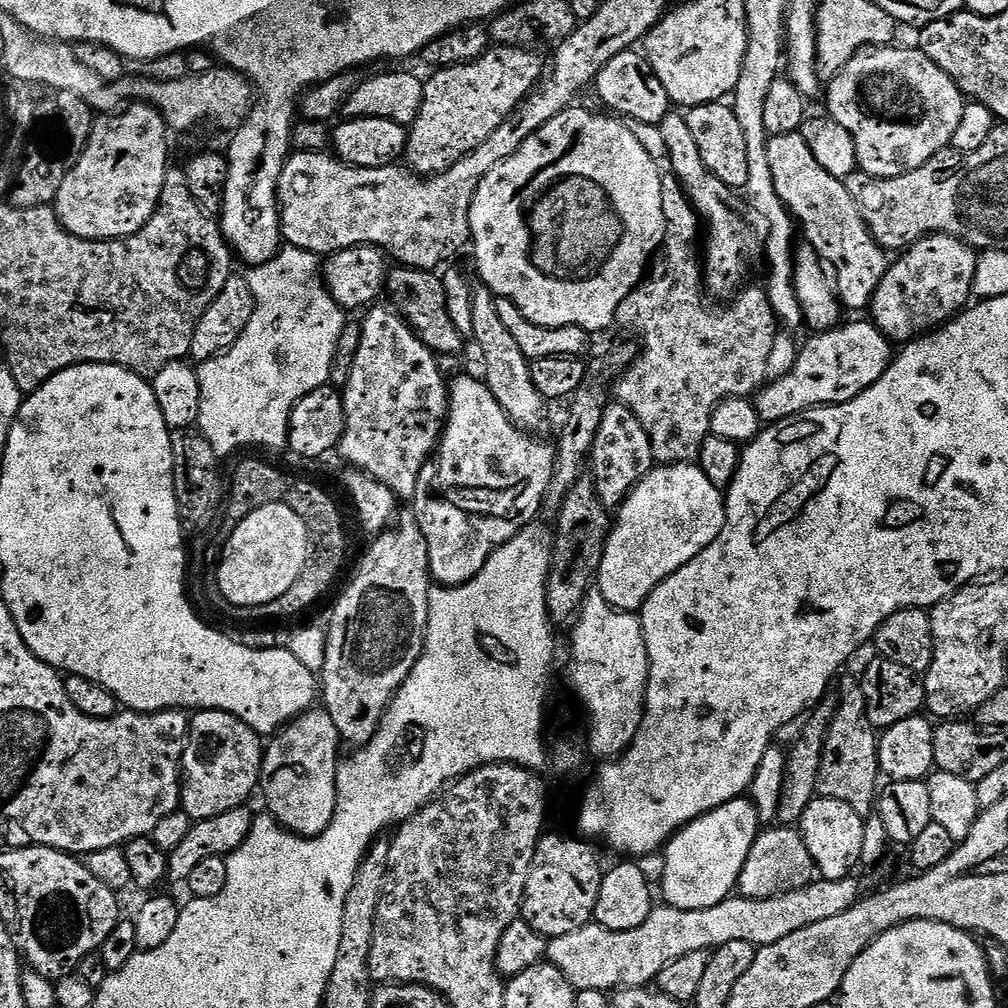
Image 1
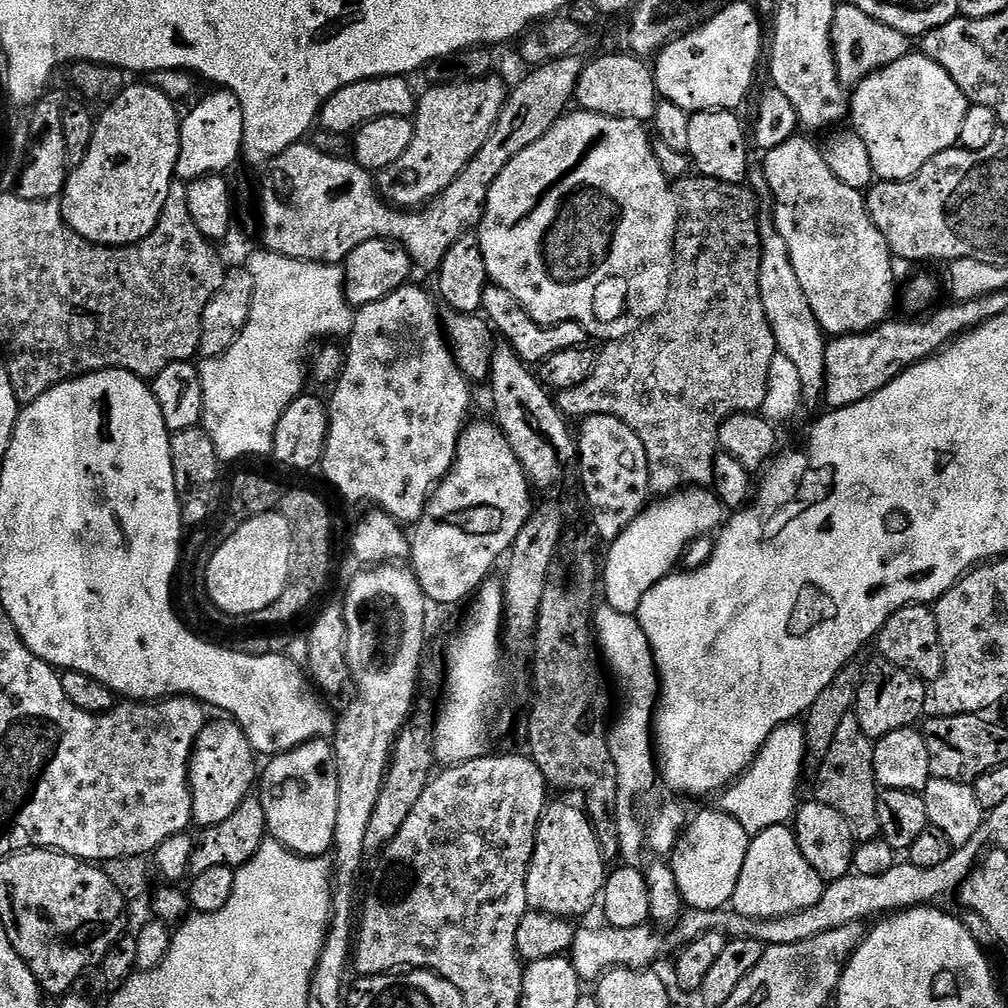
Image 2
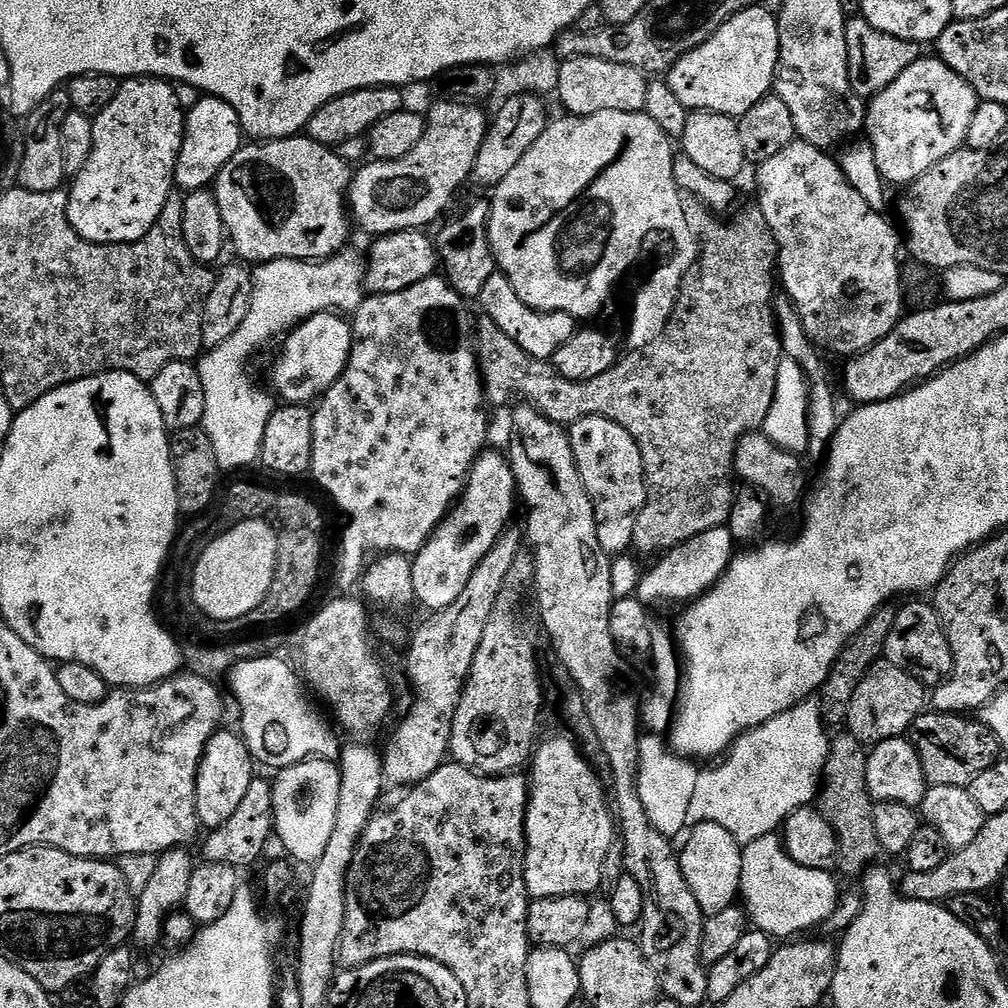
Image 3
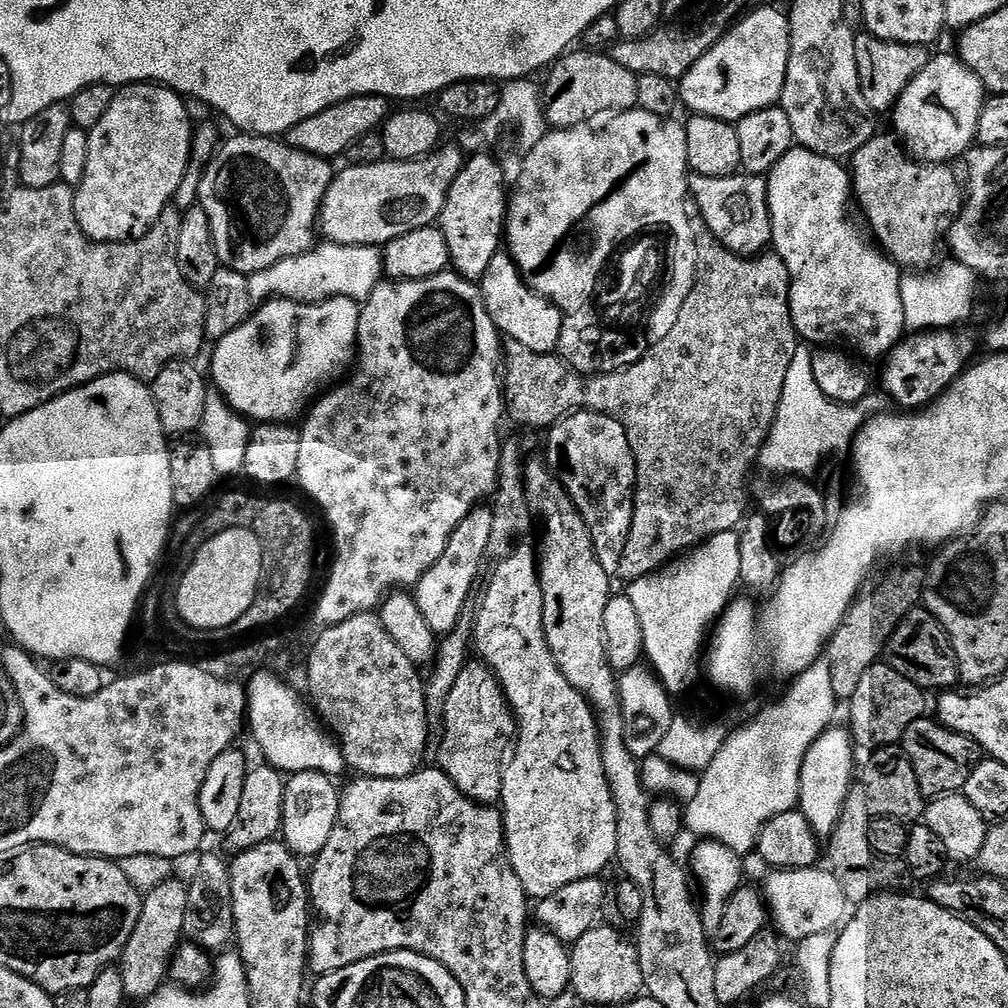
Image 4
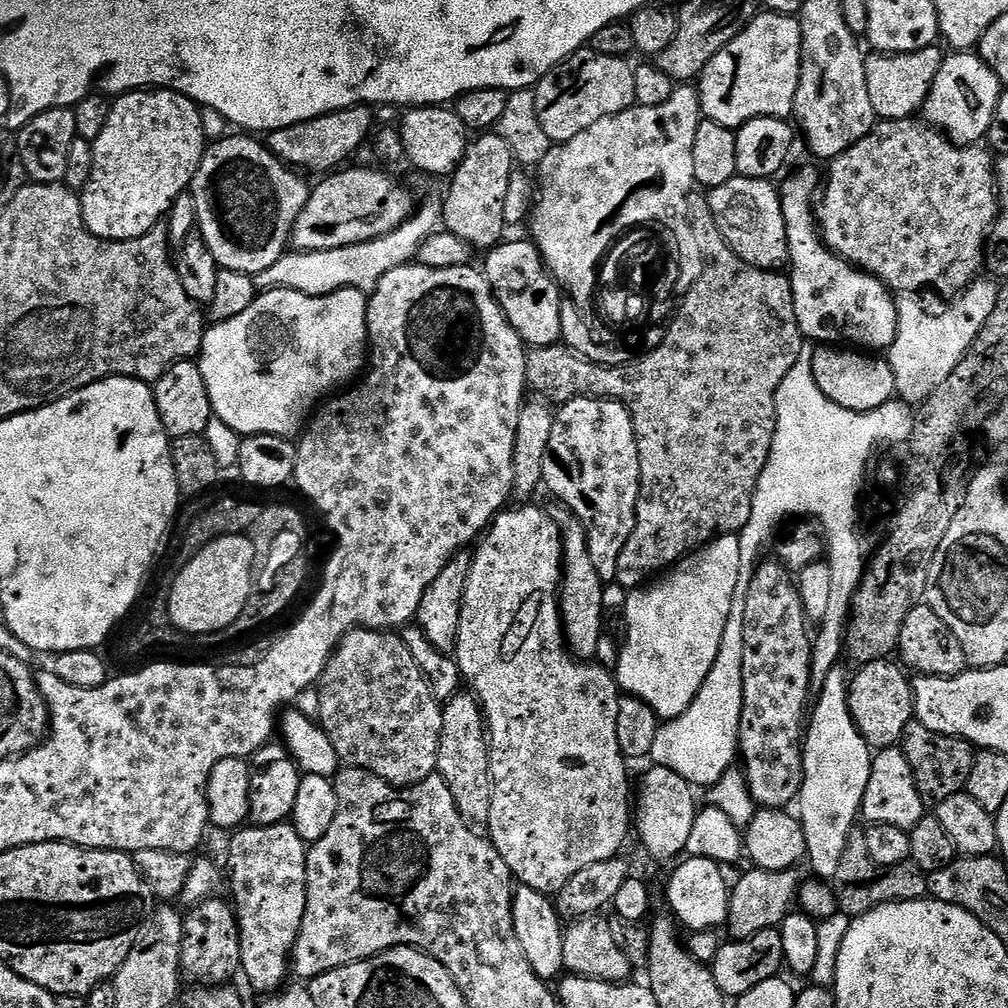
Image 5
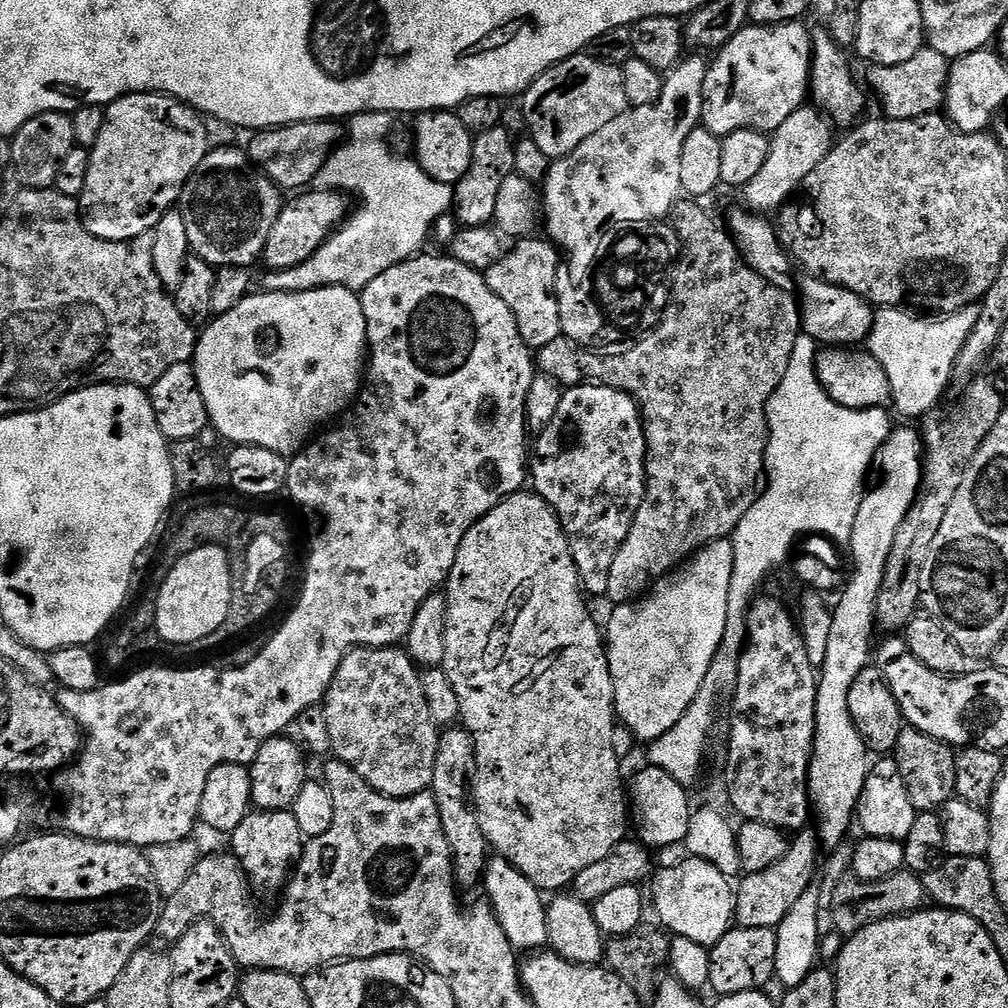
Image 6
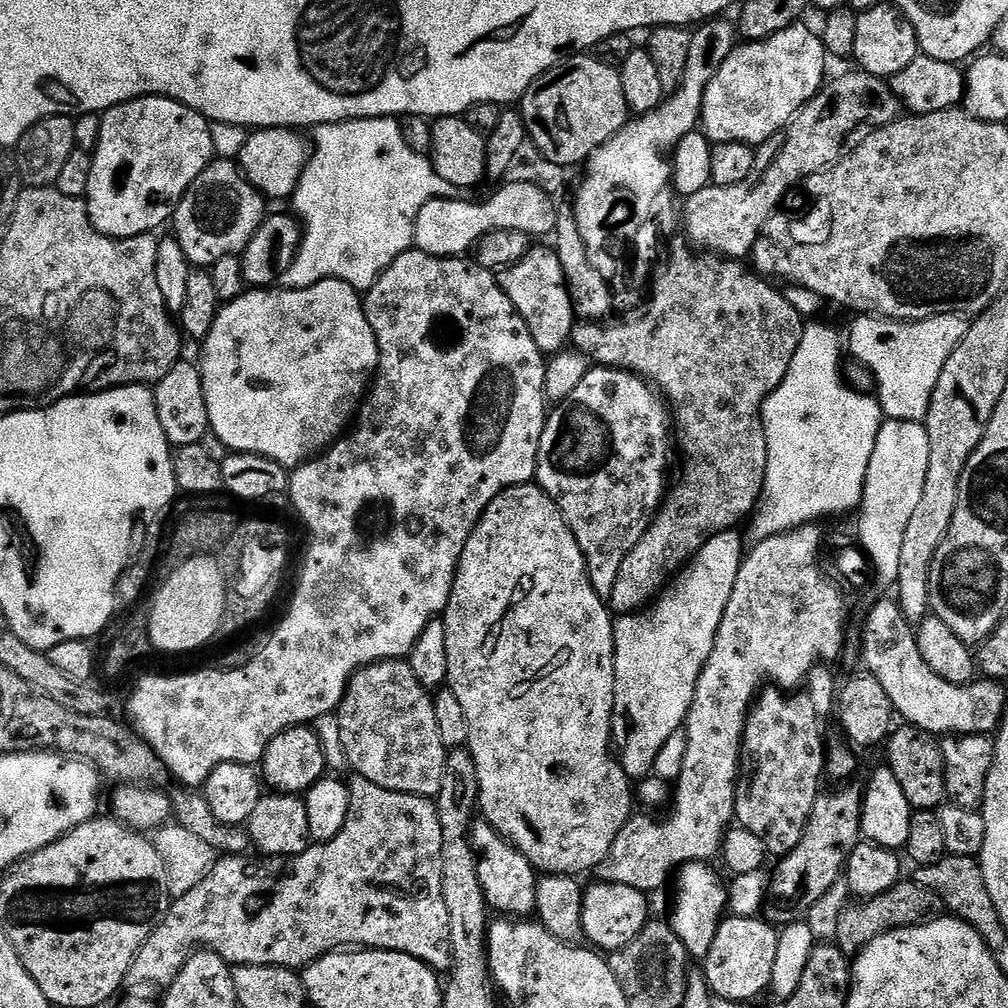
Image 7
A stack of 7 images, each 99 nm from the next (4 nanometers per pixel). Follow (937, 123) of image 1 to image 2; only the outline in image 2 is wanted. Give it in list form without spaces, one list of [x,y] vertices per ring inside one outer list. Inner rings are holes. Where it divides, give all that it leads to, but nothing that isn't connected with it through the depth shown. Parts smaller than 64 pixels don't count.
[[[909,54],[871,72],[851,89],[850,128],[866,144],[879,179],[909,180],[930,158],[959,145],[962,118],[966,118],[968,106],[954,78],[950,78],[938,62],[923,54]]]

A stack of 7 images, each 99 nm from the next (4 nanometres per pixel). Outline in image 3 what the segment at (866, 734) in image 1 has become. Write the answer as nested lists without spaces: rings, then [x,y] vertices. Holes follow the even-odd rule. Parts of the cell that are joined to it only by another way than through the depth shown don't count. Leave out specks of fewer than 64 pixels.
[[[843,734],[831,741],[829,758],[825,764],[822,787],[819,789],[820,813],[834,826],[834,834],[840,843],[839,871],[859,877],[865,868],[881,859],[882,849],[874,830],[874,801],[866,786],[866,762],[869,749],[850,734]]]

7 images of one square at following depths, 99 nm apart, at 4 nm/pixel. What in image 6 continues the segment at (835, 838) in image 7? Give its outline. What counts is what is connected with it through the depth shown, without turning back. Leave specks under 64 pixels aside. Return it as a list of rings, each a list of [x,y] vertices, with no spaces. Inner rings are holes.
[[[804,830],[799,833],[797,840],[791,841],[788,853],[774,866],[766,870],[749,872],[735,885],[736,909],[735,923],[742,928],[770,928],[775,929],[790,914],[790,906],[802,898],[805,890],[814,884],[812,875],[817,875],[816,859],[822,853],[821,845],[815,831]]]

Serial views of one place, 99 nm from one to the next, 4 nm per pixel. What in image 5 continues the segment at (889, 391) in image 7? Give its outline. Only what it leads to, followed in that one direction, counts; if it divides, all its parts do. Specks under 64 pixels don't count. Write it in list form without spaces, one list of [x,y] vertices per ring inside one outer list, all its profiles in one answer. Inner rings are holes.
[[[984,278],[971,284],[955,301],[957,304],[941,316],[931,316],[916,301],[919,299],[911,295],[904,294],[897,299],[898,330],[894,342],[886,350],[886,359],[896,379],[895,395],[903,403],[913,406],[923,404],[926,398],[930,398],[930,394],[934,394],[934,390],[938,390],[938,386],[942,386],[942,382],[946,382],[946,378],[950,378],[954,366],[958,366],[966,350],[970,350],[978,330],[986,326],[993,299],[993,293],[988,293],[988,284]]]

